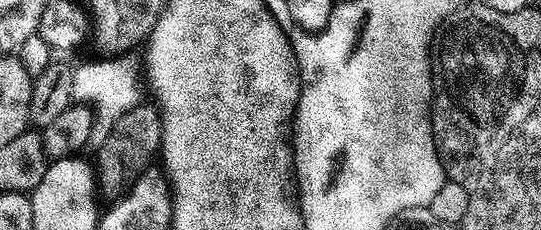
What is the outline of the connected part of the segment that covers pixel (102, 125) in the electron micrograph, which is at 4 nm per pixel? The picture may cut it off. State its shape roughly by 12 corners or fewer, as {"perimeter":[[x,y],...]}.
{"perimeter":[[113,55],[73,71],[72,96],[94,115],[91,145],[139,105],[142,68]]}

